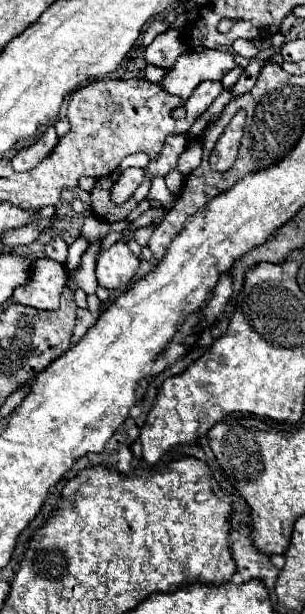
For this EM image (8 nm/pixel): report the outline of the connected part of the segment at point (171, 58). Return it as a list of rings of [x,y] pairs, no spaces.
[[[166,31],[160,33],[146,49],[144,49],[144,59],[146,63],[160,67],[160,69],[172,69],[176,59],[188,51],[188,45],[184,43],[180,31]]]

